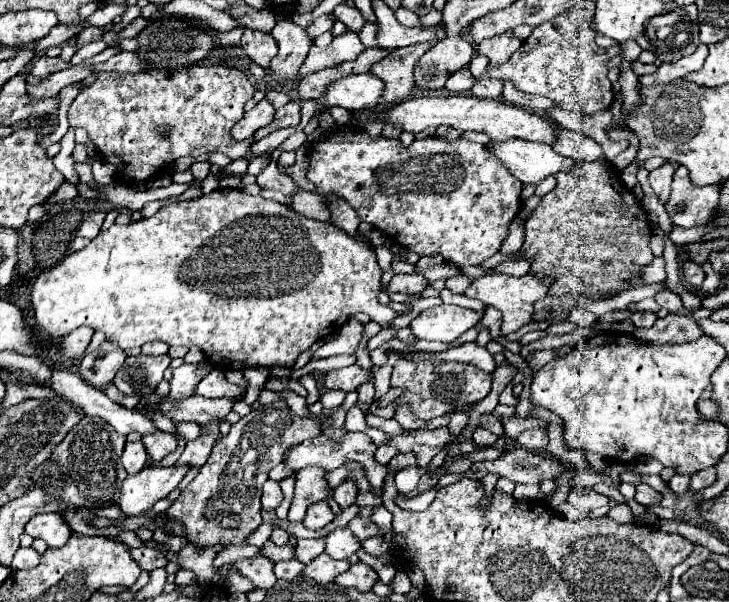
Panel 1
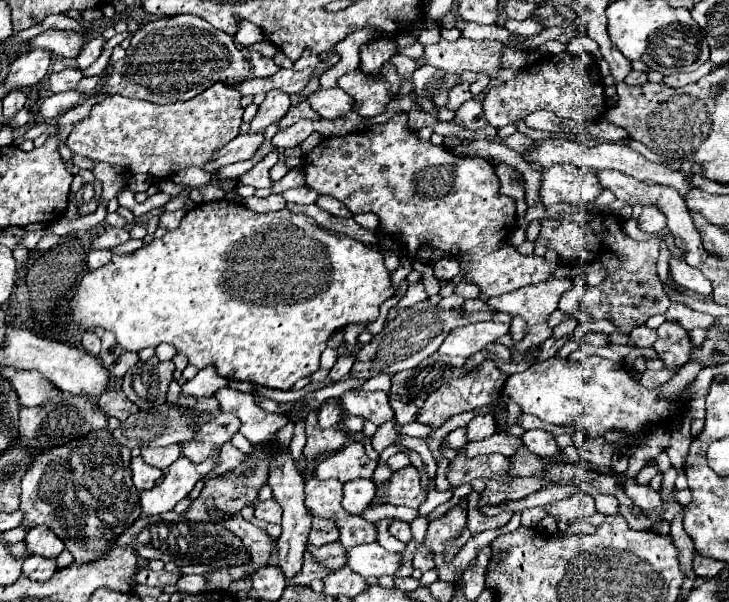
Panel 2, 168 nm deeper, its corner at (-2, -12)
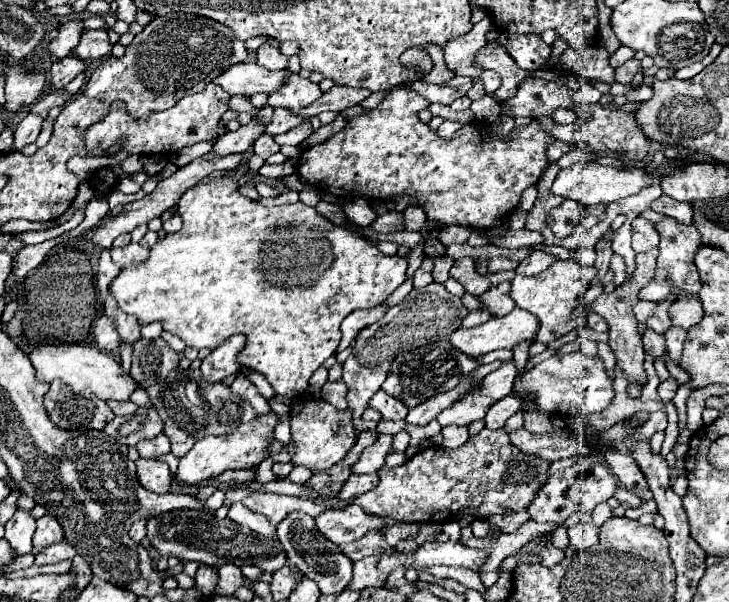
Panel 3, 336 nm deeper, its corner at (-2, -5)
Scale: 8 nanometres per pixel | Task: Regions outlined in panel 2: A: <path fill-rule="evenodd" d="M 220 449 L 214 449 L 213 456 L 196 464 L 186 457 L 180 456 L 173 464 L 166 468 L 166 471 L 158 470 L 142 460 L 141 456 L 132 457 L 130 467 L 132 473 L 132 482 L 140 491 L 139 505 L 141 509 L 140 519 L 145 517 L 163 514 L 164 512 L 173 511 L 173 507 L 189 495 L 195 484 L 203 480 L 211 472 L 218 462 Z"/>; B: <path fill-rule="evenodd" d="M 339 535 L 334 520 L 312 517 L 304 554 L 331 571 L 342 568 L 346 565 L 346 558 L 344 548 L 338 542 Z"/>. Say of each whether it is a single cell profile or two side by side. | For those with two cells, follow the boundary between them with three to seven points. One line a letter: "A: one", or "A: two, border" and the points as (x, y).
A: two, border (164, 471), (163, 475), (151, 487), (140, 491)
B: two, border (337, 541), (319, 546), (308, 543)

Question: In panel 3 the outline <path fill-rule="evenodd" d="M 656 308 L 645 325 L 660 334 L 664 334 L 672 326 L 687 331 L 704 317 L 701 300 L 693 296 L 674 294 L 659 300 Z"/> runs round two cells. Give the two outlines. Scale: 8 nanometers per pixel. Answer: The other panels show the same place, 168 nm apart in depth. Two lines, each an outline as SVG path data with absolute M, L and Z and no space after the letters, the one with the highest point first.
M675 294L658 301L655 313L645 321L648 329L656 333L664 334L672 327L672 322L669 320L668 309L670 305L674 303L674 300L676 300Z
M677 294L676 300L668 309L669 320L673 327L691 329L701 322L704 312L699 298Z

